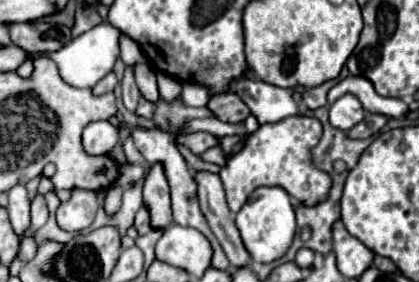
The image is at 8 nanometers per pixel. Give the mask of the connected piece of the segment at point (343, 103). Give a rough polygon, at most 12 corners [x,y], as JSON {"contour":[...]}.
{"contour":[[354,95],[330,105],[330,125],[342,131],[364,119]]}

